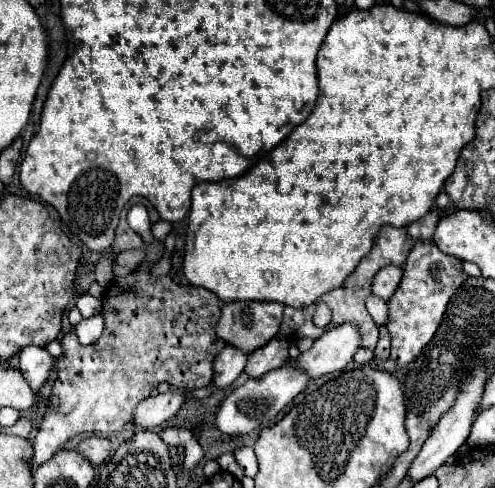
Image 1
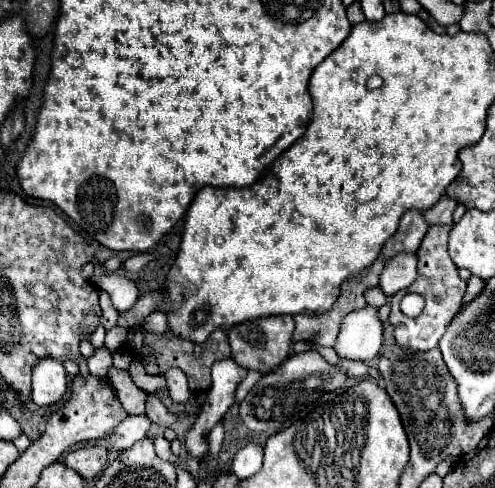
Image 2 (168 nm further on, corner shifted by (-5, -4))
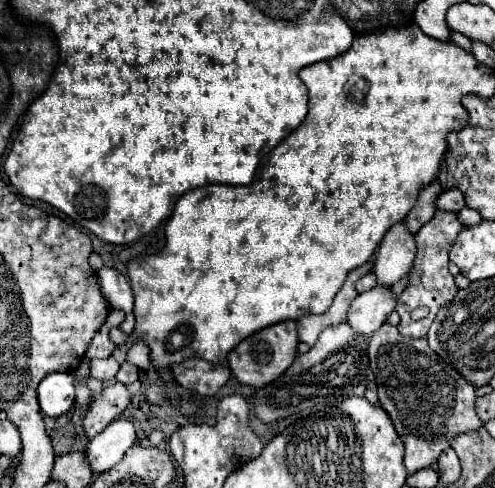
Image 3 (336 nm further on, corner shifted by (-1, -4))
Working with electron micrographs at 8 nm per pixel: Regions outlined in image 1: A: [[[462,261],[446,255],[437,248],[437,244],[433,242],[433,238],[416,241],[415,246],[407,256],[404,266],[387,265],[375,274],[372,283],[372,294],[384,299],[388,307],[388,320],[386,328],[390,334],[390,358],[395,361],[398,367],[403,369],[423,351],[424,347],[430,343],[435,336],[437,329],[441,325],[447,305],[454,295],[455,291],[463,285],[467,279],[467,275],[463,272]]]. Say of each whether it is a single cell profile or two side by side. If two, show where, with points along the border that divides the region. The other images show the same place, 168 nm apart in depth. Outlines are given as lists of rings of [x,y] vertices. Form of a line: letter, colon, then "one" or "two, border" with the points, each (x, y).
A: two, border (403, 266), (402, 275), (396, 289), (386, 302)

